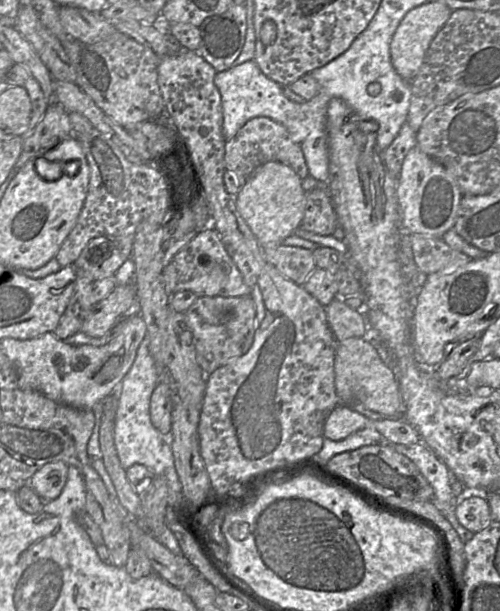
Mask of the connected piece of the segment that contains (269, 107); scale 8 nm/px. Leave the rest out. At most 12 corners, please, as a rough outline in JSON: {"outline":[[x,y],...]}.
{"outline":[[253,59],[216,73],[222,134],[281,123],[297,144],[327,132],[329,95],[295,103]]}

